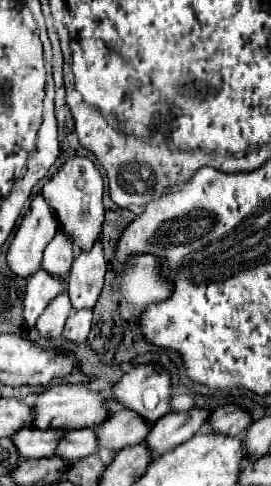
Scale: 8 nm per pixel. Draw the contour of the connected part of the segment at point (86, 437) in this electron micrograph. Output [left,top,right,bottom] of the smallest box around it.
[57,429,99,463]

